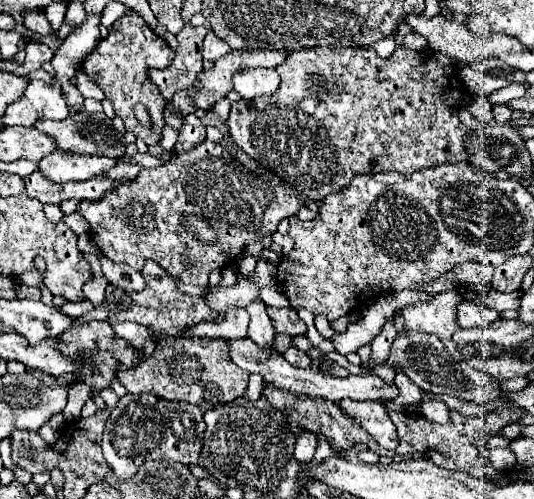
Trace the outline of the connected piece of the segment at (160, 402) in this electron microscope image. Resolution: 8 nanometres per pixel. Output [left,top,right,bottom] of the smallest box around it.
[104,394,204,478]

